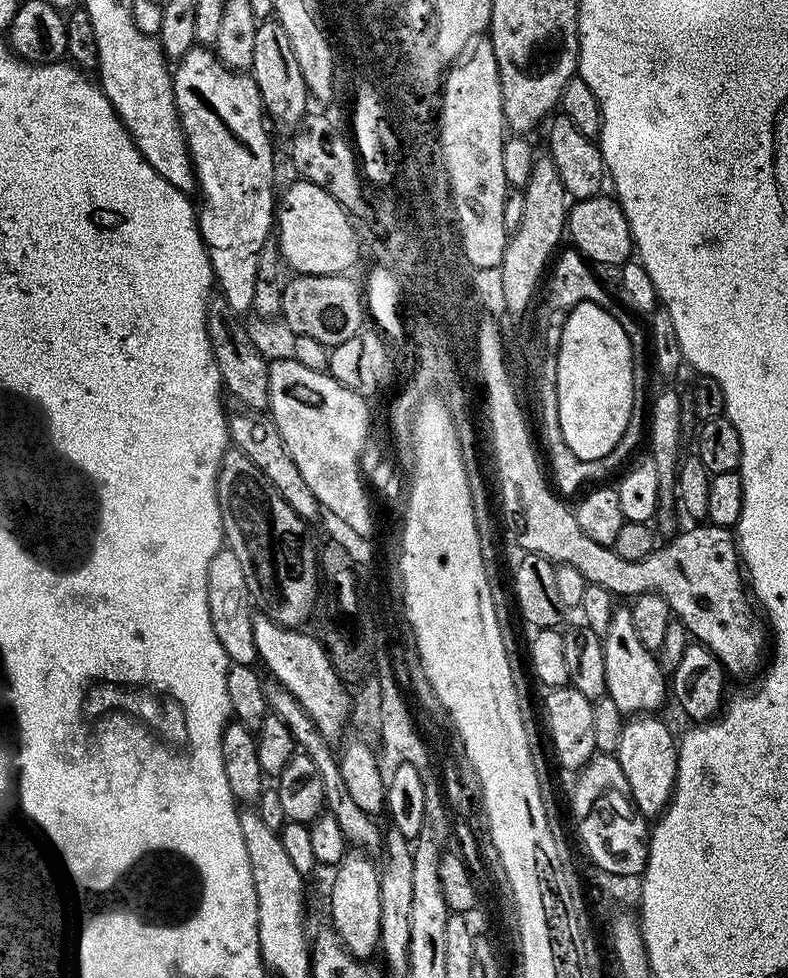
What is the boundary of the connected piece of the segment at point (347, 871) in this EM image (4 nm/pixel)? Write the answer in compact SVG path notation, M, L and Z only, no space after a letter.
M352 850L335 865L336 877L332 880L332 921L331 927L340 935L344 948L357 958L368 958L377 951L380 942L380 872L368 860L367 855Z

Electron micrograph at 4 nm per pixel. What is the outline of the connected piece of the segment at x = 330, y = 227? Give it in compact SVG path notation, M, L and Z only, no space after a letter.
M303 178L297 181L278 200L278 236L280 232L280 252L284 255L285 262L293 268L293 273L302 276L339 276L347 273L352 270L348 268L354 267L360 256L360 240L356 237L357 225L353 217L348 215L342 205L334 202L334 198L330 198L330 194L322 190L322 186L314 186Z

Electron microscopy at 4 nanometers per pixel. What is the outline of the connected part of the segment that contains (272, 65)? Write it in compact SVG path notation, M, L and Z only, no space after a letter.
M269 18L257 27L250 75L260 91L265 113L271 119L273 116L282 127L288 128L287 130L295 129L309 115L310 97L302 69L294 59L294 50L290 47L290 38L286 38L286 30L282 30L275 19Z

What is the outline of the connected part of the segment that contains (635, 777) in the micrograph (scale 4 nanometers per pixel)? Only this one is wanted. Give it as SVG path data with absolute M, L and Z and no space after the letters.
M636 714L625 719L622 738L614 753L616 761L622 766L622 774L628 779L627 791L636 803L636 809L646 818L656 818L663 813L672 798L678 774L678 740L659 720L656 714Z

